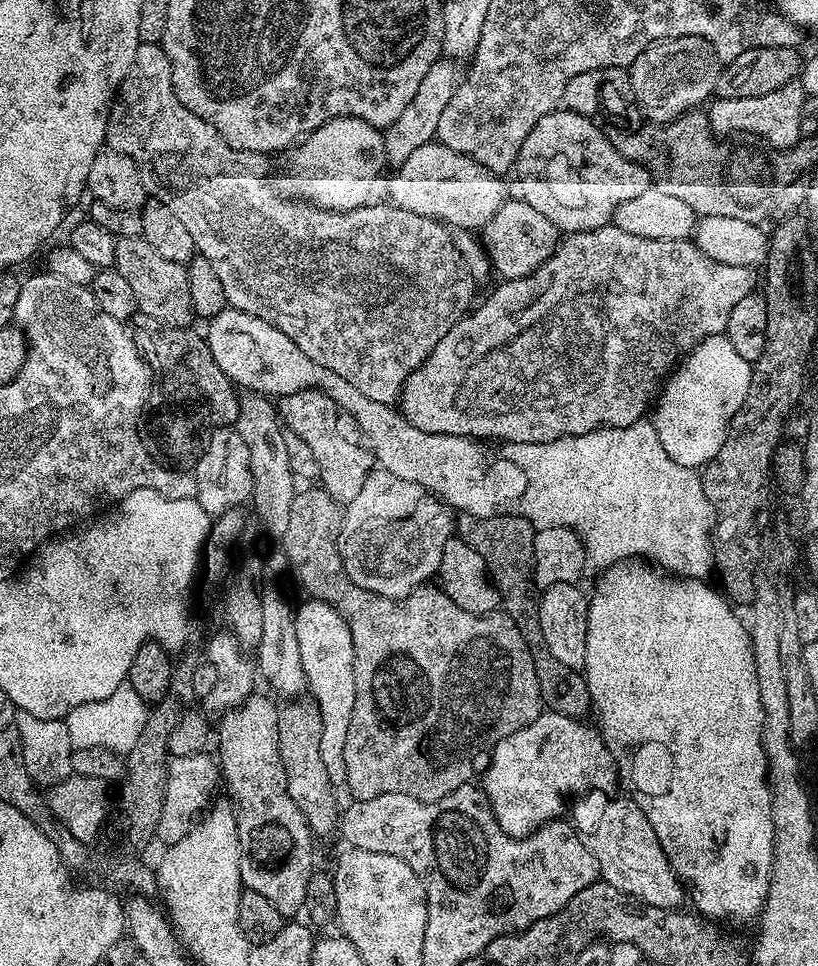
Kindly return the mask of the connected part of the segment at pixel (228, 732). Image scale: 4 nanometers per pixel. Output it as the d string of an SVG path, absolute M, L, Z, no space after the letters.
M253 694L239 704L237 708L232 708L219 717L220 724L220 756L218 755L218 768L222 773L223 787L228 787L231 803L234 805L236 813L236 829L238 830L238 838L240 839L240 882L244 888L254 890L254 894L266 894L266 899L271 902L277 910L286 918L296 918L301 915L304 907L304 899L306 898L306 884L310 882L314 865L312 865L312 843L314 837L312 831L308 829L306 818L302 814L302 810L298 810L298 806L294 802L294 798L290 798L288 793L288 779L286 778L286 770L282 766L282 754L278 754L278 714L280 708L268 696L259 696Z

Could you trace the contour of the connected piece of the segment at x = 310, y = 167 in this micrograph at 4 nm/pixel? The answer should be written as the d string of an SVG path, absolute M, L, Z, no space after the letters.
M339 116L309 132L299 141L295 152L296 165L288 180L293 197L331 212L345 212L373 203L376 183L380 175L382 180L386 169L381 129L370 126L362 118Z

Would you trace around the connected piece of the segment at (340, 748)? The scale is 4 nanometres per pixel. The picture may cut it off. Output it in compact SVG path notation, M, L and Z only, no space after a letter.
M305 599L304 605L296 608L296 629L298 630L298 654L302 654L302 670L308 679L307 691L316 701L322 714L322 766L326 766L326 778L334 786L347 785L346 778L346 734L350 730L350 718L354 714L354 642L348 623L338 614L334 606L321 600Z

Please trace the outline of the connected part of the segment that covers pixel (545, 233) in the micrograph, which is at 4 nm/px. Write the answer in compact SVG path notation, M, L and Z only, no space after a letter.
M509 198L503 206L490 218L490 222L482 229L482 243L488 254L488 262L493 273L500 275L501 281L526 278L546 262L556 252L562 239L559 228L546 218L539 210L534 210L522 198Z

